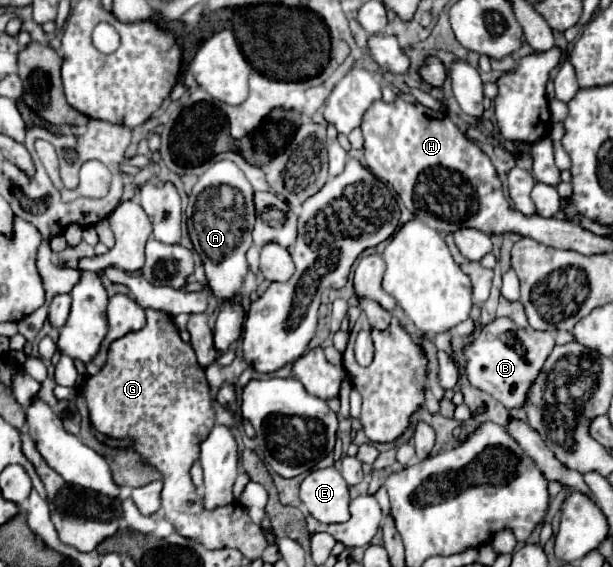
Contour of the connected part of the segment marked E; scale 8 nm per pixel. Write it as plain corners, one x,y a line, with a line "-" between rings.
333,466
313,470
301,482
299,498
307,514
323,524
349,520
349,488
341,472

